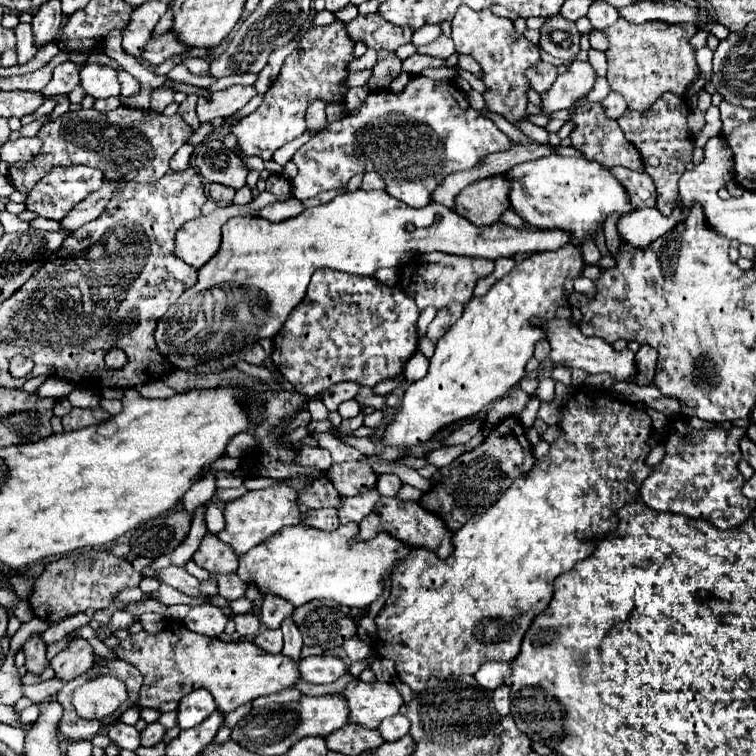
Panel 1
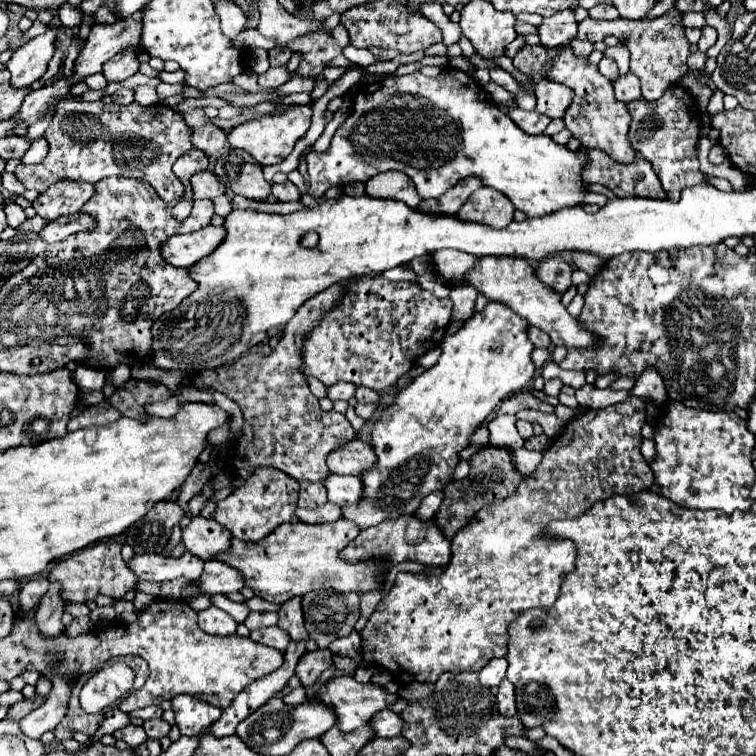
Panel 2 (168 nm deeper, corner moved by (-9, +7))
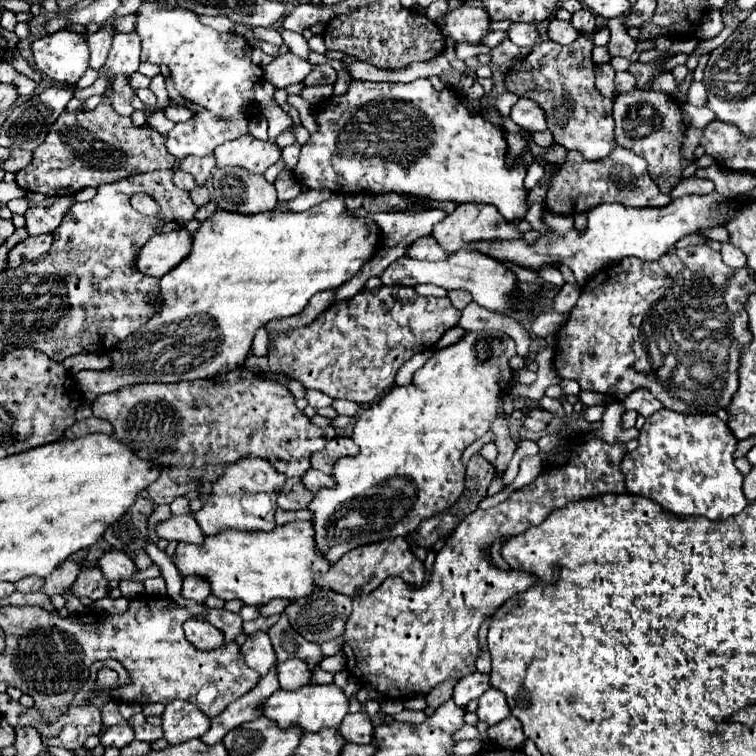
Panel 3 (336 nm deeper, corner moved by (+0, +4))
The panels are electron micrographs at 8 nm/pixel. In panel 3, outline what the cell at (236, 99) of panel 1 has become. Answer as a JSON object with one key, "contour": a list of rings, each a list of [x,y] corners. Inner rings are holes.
{"contour":[[[284,52],[270,64],[262,66],[262,70],[264,70],[266,82],[270,82],[276,88],[286,88],[290,84],[302,82],[310,74],[312,64],[294,56],[292,52]]]}

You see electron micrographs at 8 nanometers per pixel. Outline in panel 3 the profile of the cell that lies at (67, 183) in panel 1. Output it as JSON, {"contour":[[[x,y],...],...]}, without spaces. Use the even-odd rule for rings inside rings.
{"contour":[[[62,196],[46,206],[30,206],[28,212],[24,214],[28,234],[38,236],[38,234],[54,232],[60,226],[64,214],[70,210],[72,204],[74,204],[74,200],[70,196]]]}

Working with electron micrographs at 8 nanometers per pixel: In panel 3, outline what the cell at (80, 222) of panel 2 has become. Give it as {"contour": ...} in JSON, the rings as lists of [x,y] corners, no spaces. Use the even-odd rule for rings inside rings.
{"contour":[[[40,234],[40,236],[28,236],[26,240],[18,242],[10,254],[8,254],[8,266],[16,268],[22,262],[32,262],[36,258],[40,258],[42,254],[46,254],[52,246],[52,234]]]}

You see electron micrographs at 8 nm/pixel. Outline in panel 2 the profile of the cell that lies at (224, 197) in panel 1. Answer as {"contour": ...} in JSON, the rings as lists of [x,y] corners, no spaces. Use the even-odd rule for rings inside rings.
{"contour":[[[197,171],[191,177],[191,185],[193,185],[193,195],[197,199],[215,199],[219,195],[225,193],[225,185],[219,183],[211,171]]]}

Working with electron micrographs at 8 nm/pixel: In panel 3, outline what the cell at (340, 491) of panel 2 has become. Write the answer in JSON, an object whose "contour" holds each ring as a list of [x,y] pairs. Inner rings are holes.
{"contour":[[[314,468],[308,470],[308,476],[304,476],[302,482],[304,482],[304,486],[312,492],[312,496],[318,496],[320,490],[324,490],[324,488],[332,488],[332,486],[336,484],[332,476],[328,476],[328,474],[320,472],[320,470],[314,470]]]}

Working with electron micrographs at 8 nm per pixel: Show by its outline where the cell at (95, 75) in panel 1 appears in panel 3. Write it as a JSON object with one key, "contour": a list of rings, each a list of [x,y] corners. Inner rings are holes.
{"contour":[[[136,32],[130,34],[116,34],[112,40],[110,54],[106,58],[106,68],[118,76],[118,74],[134,74],[140,64],[140,38],[136,38]]]}

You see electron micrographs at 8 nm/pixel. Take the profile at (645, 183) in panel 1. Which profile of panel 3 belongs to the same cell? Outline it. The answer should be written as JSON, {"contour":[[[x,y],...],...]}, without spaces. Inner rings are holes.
{"contour":[[[616,146],[612,156],[608,156],[608,160],[596,160],[596,162],[586,160],[576,150],[568,152],[564,168],[550,182],[546,208],[552,208],[552,212],[568,216],[574,212],[586,212],[604,202],[618,202],[630,208],[644,208],[644,206],[664,206],[670,202],[670,198],[664,196],[650,180],[646,160],[636,156],[634,152],[628,152],[626,148]]]}

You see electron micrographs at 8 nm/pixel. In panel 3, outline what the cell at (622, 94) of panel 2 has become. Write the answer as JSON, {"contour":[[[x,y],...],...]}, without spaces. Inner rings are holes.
{"contour":[[[616,72],[614,84],[616,84],[616,92],[618,94],[624,94],[624,92],[628,92],[628,90],[634,88],[636,80],[634,80],[634,76],[630,72]]]}

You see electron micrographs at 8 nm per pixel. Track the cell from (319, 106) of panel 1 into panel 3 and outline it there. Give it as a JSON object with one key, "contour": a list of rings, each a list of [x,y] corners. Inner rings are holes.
{"contour":[[[328,64],[314,66],[314,70],[304,80],[306,86],[324,86],[324,84],[334,84],[334,82],[336,82],[336,70]]]}

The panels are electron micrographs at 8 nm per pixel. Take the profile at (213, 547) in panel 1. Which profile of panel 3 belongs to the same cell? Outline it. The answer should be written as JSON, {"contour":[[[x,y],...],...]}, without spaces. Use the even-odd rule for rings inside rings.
{"contour":[[[172,516],[170,520],[164,520],[156,526],[156,532],[160,538],[166,538],[168,542],[188,542],[188,544],[202,544],[204,532],[200,530],[194,516]]]}

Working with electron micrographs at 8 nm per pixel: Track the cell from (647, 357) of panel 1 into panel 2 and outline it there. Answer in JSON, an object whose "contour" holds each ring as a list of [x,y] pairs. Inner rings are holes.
{"contour":[[[647,367],[643,371],[643,375],[635,381],[635,387],[631,389],[631,395],[639,397],[639,399],[645,399],[645,401],[651,401],[657,407],[663,405],[667,401],[667,389],[663,385],[663,379],[661,379],[659,371],[655,367]]]}

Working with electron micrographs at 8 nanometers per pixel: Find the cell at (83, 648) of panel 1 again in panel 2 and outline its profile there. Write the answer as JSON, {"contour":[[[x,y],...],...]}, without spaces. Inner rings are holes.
{"contour":[[[55,679],[45,703],[21,719],[21,731],[31,739],[41,739],[43,733],[53,731],[67,713],[67,699],[71,695],[71,679]]]}

